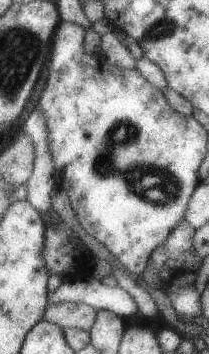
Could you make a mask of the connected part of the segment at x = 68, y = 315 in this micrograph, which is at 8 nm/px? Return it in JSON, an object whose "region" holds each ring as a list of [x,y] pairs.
{"region":[[[74,302],[50,304],[43,311],[42,320],[64,328],[76,328],[90,331],[95,320],[96,310],[89,305]]]}

